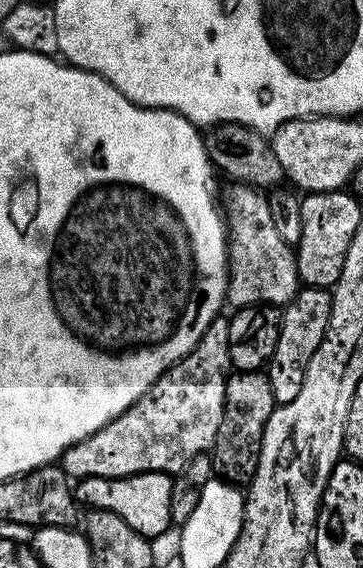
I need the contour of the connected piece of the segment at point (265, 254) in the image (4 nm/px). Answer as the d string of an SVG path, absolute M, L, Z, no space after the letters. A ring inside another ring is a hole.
M237 181L229 184L224 203L224 222L228 232L228 282L226 303L231 308L259 305L285 305L300 290L300 263L294 260L296 251L280 237L272 222L269 201L257 187L247 187Z

